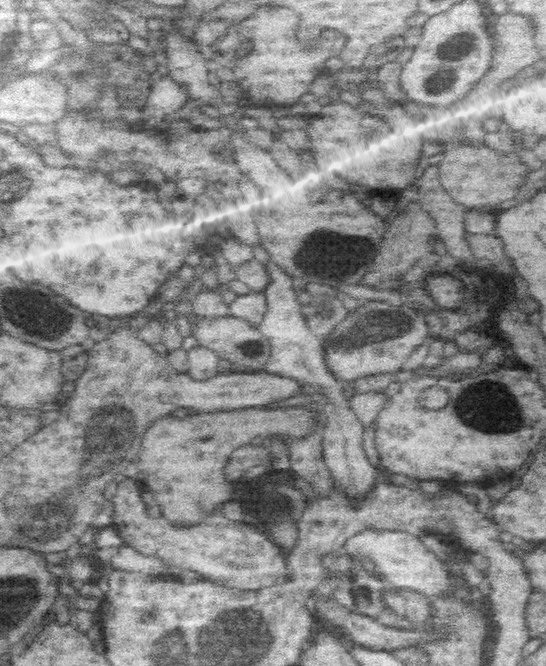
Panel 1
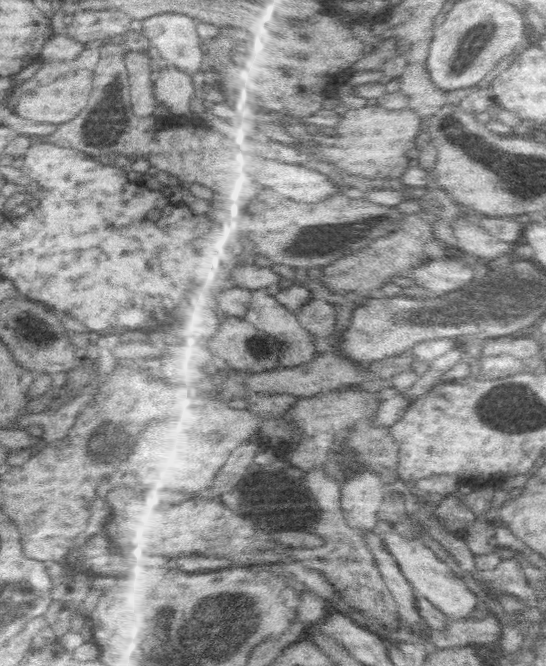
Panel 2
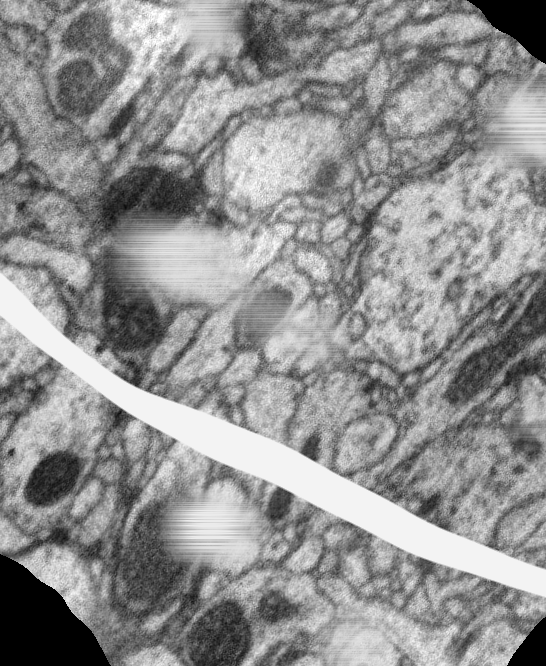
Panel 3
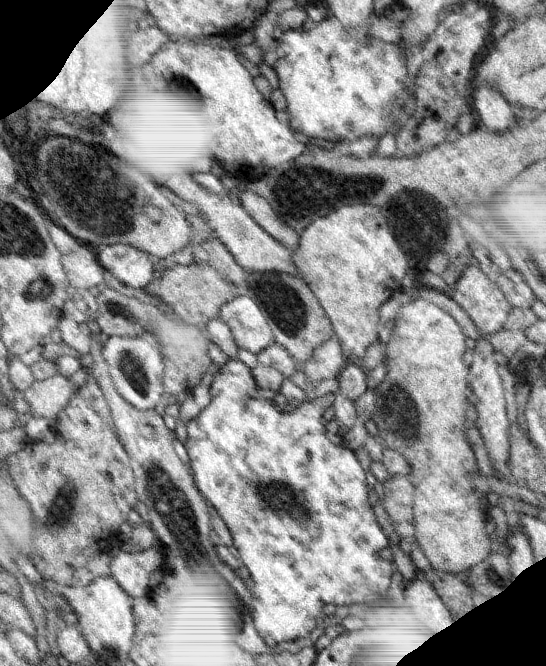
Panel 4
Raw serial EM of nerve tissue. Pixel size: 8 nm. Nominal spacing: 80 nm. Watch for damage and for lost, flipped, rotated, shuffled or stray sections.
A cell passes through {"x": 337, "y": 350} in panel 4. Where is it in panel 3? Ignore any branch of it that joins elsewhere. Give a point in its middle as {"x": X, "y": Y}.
{"x": 309, "y": 259}

